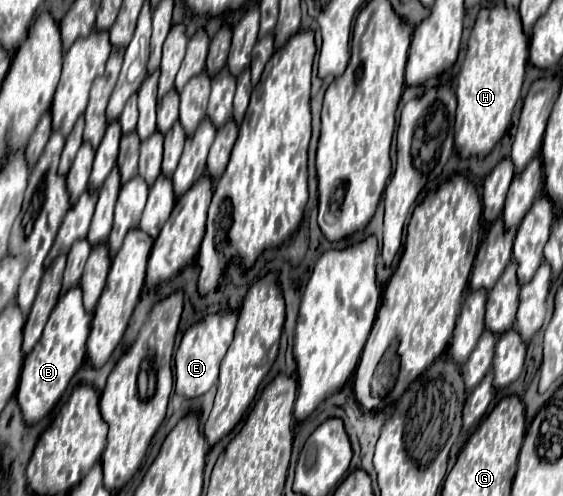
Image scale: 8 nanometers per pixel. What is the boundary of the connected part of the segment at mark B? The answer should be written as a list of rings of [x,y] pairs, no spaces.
[[[73,286],[59,298],[57,308],[53,308],[45,324],[45,332],[41,334],[41,340],[35,344],[33,352],[25,356],[25,364],[17,388],[17,402],[21,406],[27,424],[35,424],[45,414],[51,412],[51,408],[65,392],[71,376],[85,362],[85,350],[87,350],[85,342],[89,336],[89,324],[91,324],[91,314],[87,314],[83,308],[83,290],[79,286]]]

